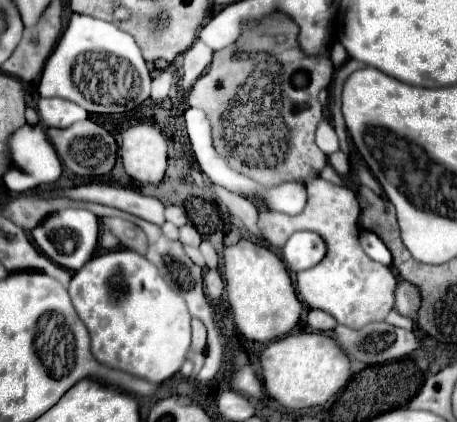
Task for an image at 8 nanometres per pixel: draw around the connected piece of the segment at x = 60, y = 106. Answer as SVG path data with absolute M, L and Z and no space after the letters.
M40 99L38 101L38 115L40 115L40 123L44 127L68 127L70 123L82 121L88 117L86 109L82 109L80 105L66 101L66 99Z

